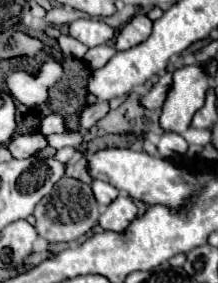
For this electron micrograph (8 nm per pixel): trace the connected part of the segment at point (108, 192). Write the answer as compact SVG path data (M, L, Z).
M93 181L93 193L99 205L109 205L111 201L117 199L119 189L115 189L111 183L105 183L105 181Z

